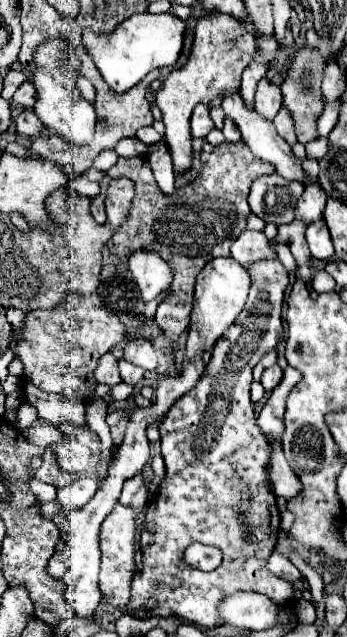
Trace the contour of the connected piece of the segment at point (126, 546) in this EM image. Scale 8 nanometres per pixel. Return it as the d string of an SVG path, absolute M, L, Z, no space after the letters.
M117 503L113 511L105 517L101 525L101 575L99 585L103 591L103 597L113 607L125 607L129 601L129 589L135 569L135 517L131 507L125 507Z

